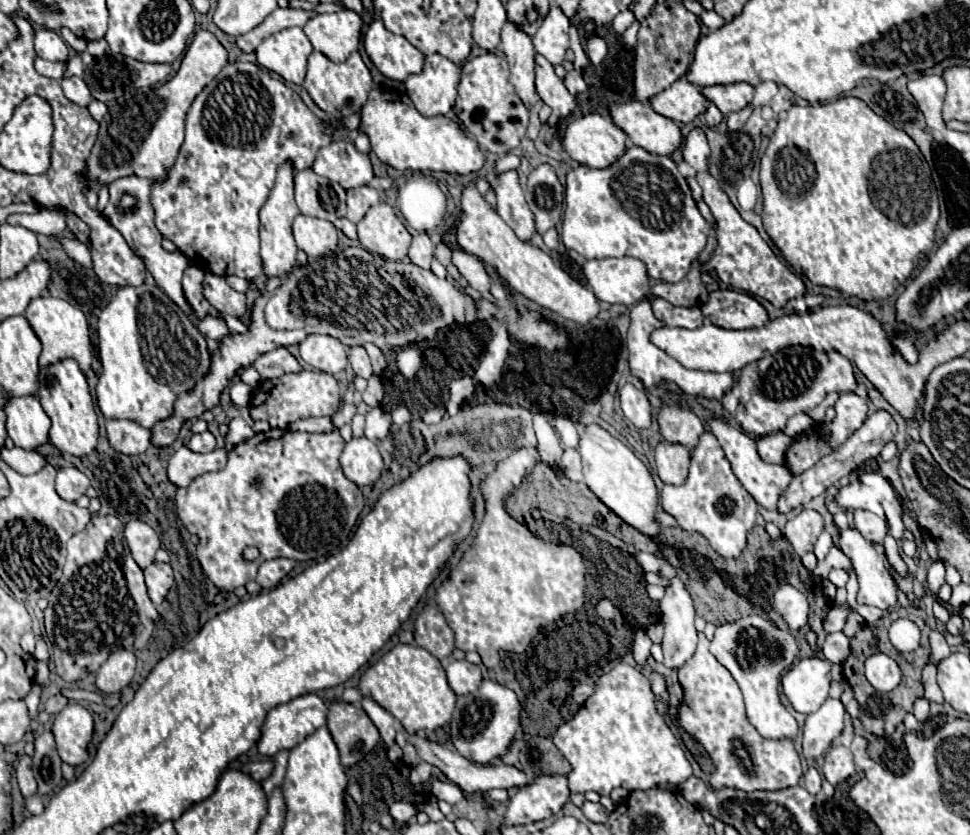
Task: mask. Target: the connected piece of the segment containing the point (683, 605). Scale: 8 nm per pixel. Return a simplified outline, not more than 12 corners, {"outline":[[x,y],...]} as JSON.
{"outline":[[675,569],[661,599],[663,665],[679,669],[695,655],[695,607]]}

